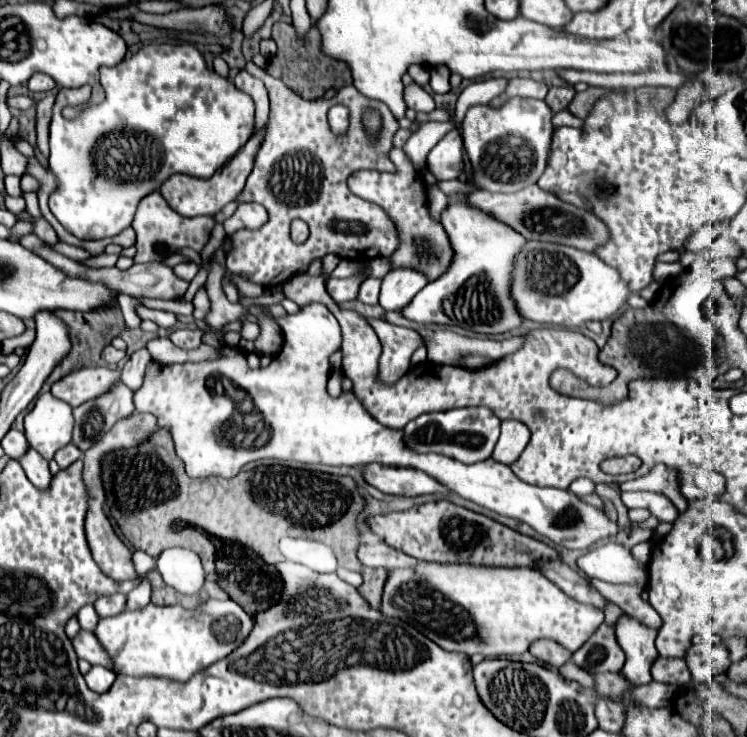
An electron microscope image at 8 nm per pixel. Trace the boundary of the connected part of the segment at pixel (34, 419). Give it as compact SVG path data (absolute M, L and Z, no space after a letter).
M51 392L41 394L37 398L33 410L25 416L25 436L27 436L29 444L31 444L31 448L35 448L45 460L53 460L55 452L71 442L73 426L75 426L73 408L69 404L65 404L63 400L55 398Z

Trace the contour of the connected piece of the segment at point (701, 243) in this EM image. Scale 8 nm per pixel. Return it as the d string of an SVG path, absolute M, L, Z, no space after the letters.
M715 224L715 226L705 226L705 228L701 228L701 230L695 232L695 236L691 236L691 240L687 242L687 250L697 252L697 250L707 248L707 246L717 238L717 234L721 234L721 232L725 232L723 224Z

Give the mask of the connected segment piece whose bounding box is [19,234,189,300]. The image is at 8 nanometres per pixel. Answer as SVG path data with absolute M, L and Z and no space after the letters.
M25 234L19 238L19 244L25 246L27 250L35 252L37 256L41 256L43 260L47 260L49 264L53 264L55 268L63 270L69 278L81 278L81 280L89 280L89 282L101 282L105 284L107 288L111 288L113 292L117 294L129 294L129 296L149 296L149 298L163 298L163 300L169 300L169 298L183 298L183 294L187 292L189 284L181 278L177 278L173 274L173 270L165 264L159 264L159 262L151 262L151 264L135 264L131 266L129 270L119 270L119 268L89 268L77 260L71 260L59 252L55 252L47 242L43 242L41 238L37 238L35 234Z

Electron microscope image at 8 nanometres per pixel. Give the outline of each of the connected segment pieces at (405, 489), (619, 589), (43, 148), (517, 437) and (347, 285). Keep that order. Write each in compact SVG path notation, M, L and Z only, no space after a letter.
M369 464L363 470L365 480L377 490L393 496L421 496L421 494L449 494L449 490L417 468L397 468L383 464Z
M591 580L591 584L613 604L617 604L627 616L637 618L641 624L647 624L649 628L659 630L661 628L661 616L653 610L651 604L647 604L639 594L639 586L627 586L627 584L609 584L603 580Z
M49 92L43 100L39 100L37 104L37 148L39 152L47 158L49 156L49 144L47 144L47 138L49 138L49 122L51 122L51 108L53 108L53 102L55 102L55 92Z
M505 420L501 424L501 436L491 458L503 464L513 464L525 450L527 442L529 442L529 430L525 428L525 424L515 420L509 420L509 422Z
M361 276L359 278L343 278L343 280L327 278L327 292L337 304L347 302L347 300L355 300L361 282L363 282Z

